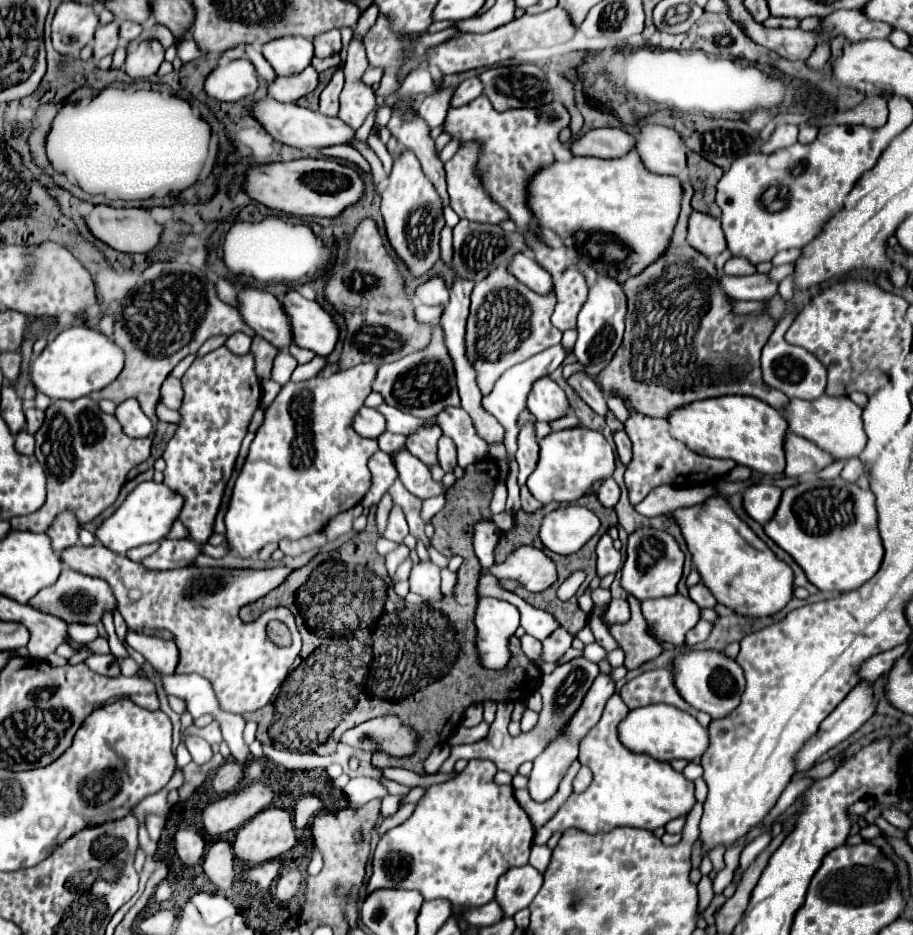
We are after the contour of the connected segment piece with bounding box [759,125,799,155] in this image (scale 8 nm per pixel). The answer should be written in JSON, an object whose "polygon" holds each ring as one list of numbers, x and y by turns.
{"polygon":[[779,125,773,135,769,137,769,141,759,149,759,153,773,153,777,149,783,149,783,147,789,147,793,143,797,143,797,133,799,133,799,127,797,125]]}

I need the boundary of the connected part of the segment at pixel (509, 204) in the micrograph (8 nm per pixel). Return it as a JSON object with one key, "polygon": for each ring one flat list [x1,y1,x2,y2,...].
{"polygon":[[485,95,469,101,467,105,451,107,443,121,443,131,449,133,453,141,459,141,459,145,467,141,477,141,481,145,479,159,475,163,475,173,483,181,481,185,485,193,499,207,507,211,509,219,515,221,517,229,527,237,527,243,535,255,535,261,545,271,549,271,555,279,561,273,565,273,569,267,575,267,577,257,565,247,555,249,555,247,545,245,543,241,539,241,527,231,527,225,533,221,533,217,529,215,529,209,527,209,525,191,527,191,527,181,531,179,531,175,543,165,553,163,553,151,549,145,557,141,559,131,567,125,569,125,569,113,559,101,553,101,551,105,537,107,537,109,509,109,509,111,499,113,493,109,493,105,489,103]]}

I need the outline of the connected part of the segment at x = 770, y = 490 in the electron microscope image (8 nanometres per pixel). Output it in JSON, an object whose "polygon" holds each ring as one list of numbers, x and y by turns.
{"polygon":[[765,483,751,485,743,493,743,509,751,519,763,525,775,515,781,493,783,491,775,485,765,485]]}

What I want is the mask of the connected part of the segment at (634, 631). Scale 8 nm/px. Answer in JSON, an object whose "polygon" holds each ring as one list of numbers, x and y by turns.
{"polygon":[[629,595,627,603,629,603,629,609,631,609,629,623,615,625,609,631,619,641,621,649,625,653,625,661,627,661,625,667,627,669,637,669,643,663,659,657,663,647,647,633,647,623,643,621,639,601,635,601,635,597]]}

